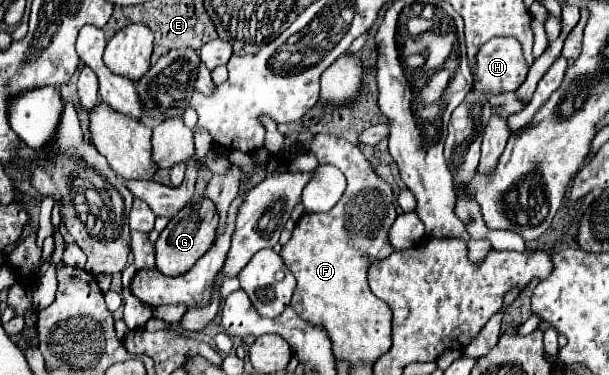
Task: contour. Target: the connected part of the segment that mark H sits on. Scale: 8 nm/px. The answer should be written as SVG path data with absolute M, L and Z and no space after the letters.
M493 38L485 42L475 58L473 90L483 96L517 90L527 78L527 62L517 38Z

